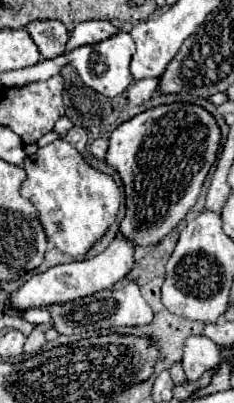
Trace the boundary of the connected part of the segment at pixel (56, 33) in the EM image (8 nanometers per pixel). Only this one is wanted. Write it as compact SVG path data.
M34 21L26 27L44 59L54 59L66 51L68 29L58 21Z

